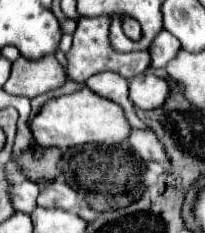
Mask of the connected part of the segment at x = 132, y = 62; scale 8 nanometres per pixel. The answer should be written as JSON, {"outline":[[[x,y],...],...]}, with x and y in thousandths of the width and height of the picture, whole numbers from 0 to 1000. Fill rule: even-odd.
{"outline":[[[410,73],[410,82],[380,90],[351,210],[322,227],[312,305],[322,305],[322,330],[341,348],[371,348],[371,356],[410,356],[439,322],[498,313],[498,305],[556,305],[556,313],[634,339],[634,330],[663,330],[663,322],[702,313],[732,288],[732,270],[741,270],[732,227],[722,227],[722,245],[615,245],[605,227],[546,219],[537,185],[527,185],[527,82],[507,82],[507,73]]]}

